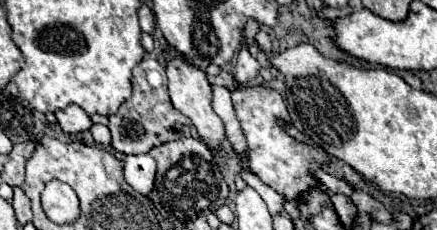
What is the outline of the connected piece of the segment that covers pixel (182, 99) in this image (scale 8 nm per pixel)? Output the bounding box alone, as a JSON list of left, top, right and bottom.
[167,49,225,155]

